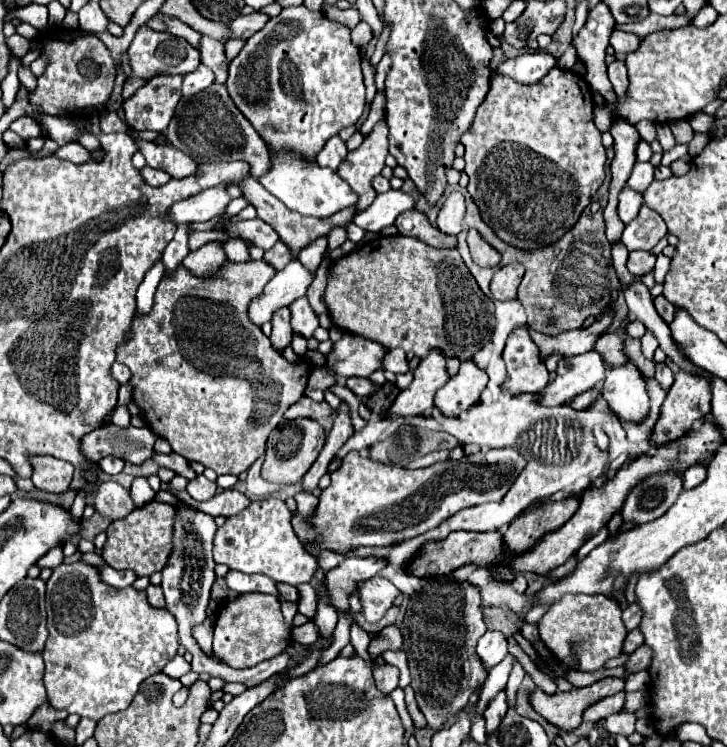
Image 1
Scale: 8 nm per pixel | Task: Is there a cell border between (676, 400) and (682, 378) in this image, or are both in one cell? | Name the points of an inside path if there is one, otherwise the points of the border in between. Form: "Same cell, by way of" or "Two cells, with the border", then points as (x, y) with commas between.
Same cell, by way of (676, 389)

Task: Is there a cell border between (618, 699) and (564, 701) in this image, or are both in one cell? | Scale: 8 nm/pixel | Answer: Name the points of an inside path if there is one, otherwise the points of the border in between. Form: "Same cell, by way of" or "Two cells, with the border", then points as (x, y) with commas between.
Two cells, with the border (583, 720), (584, 712), (592, 704), (614, 694), (625, 693)

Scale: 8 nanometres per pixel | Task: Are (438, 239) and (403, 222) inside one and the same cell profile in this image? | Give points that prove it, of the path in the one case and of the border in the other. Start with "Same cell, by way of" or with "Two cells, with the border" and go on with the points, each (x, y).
Same cell, by way of (414, 217)

